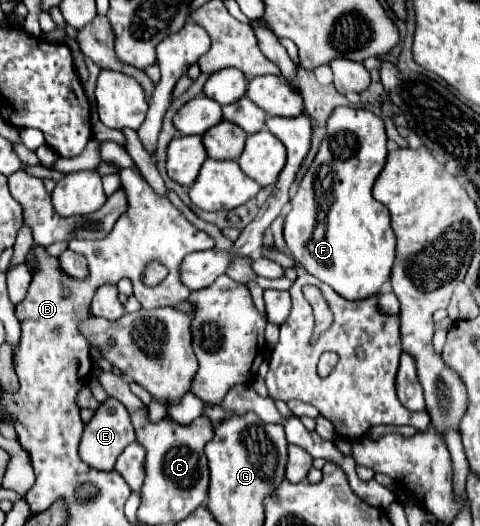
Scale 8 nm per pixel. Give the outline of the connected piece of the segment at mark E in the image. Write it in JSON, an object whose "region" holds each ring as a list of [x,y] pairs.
{"region":[[[107,399],[105,403],[101,403],[93,415],[93,419],[85,425],[85,433],[81,437],[81,445],[79,445],[79,455],[87,465],[93,465],[95,469],[101,471],[111,471],[117,457],[121,455],[121,451],[135,441],[135,431],[129,419],[129,411],[125,409],[125,405],[117,399]]]}

